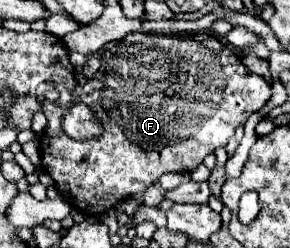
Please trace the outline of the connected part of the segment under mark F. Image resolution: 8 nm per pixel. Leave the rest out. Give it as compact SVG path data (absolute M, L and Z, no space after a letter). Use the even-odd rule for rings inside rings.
M130 33L124 39L114 43L114 53L102 55L102 69L100 75L104 79L84 79L78 75L80 89L76 97L80 101L92 105L100 121L104 121L104 137L96 141L70 141L70 137L60 129L60 115L64 115L66 108L53 101L46 101L46 119L48 125L42 133L40 153L42 153L42 167L54 179L56 187L62 189L64 195L80 209L92 211L106 211L118 205L120 201L144 191L150 183L160 179L164 173L190 173L194 171L206 155L214 153L218 147L226 147L228 141L234 137L236 127L244 125L246 119L256 113L272 95L270 85L256 73L252 73L244 63L242 57L220 39L212 39L210 33L190 33L190 35L156 35L156 33ZM216 83L216 101L202 101L184 95L204 95Z

